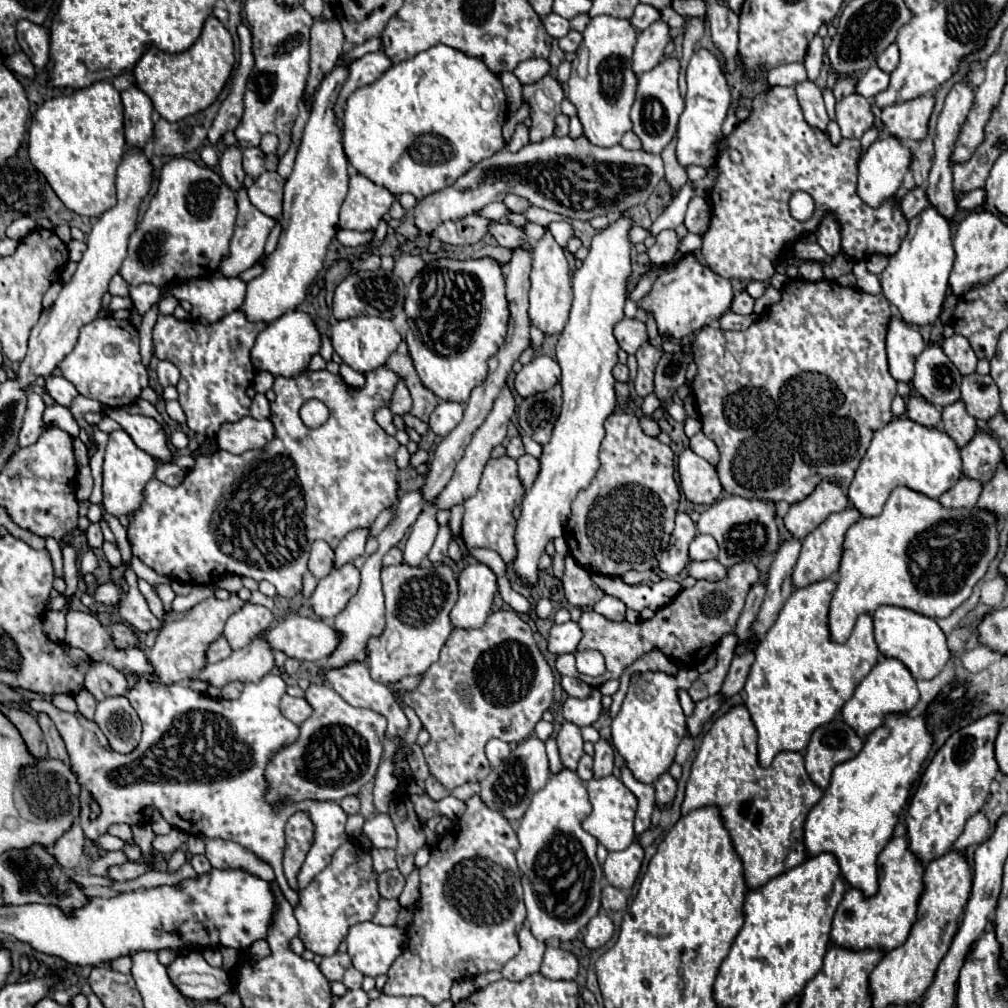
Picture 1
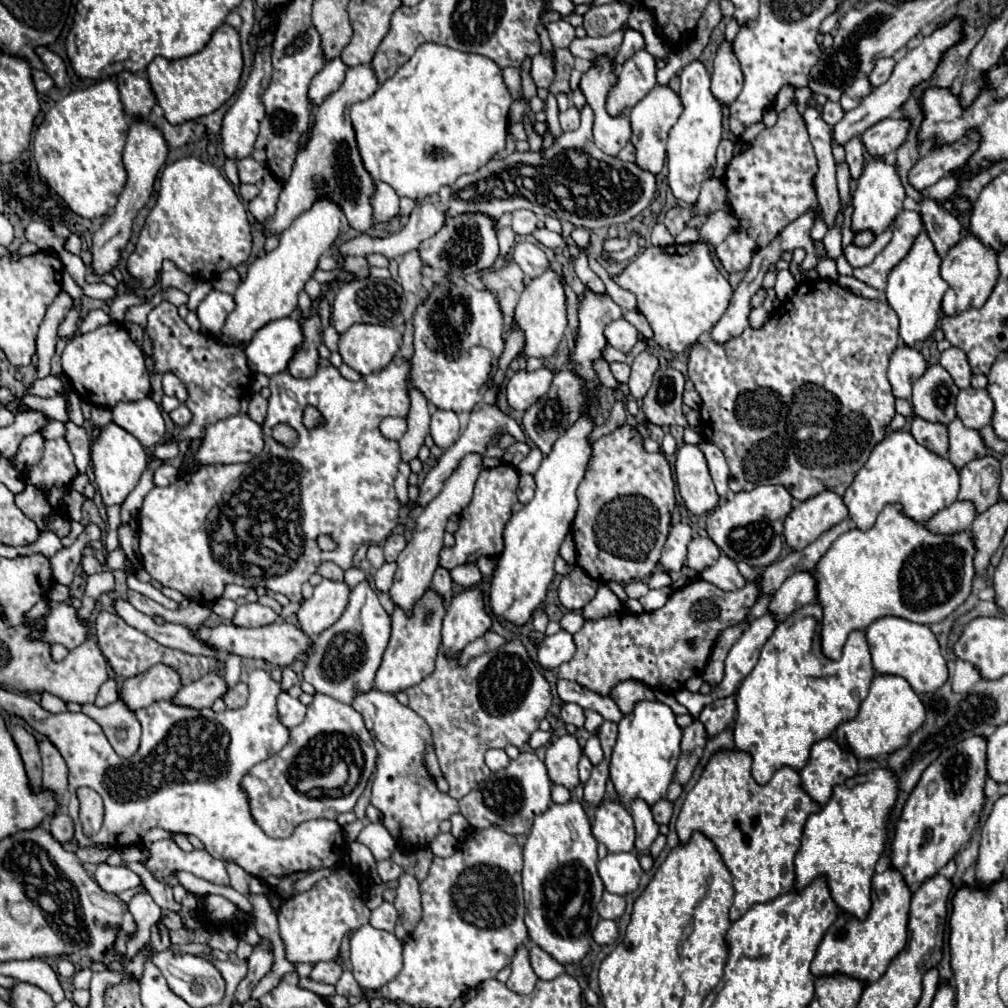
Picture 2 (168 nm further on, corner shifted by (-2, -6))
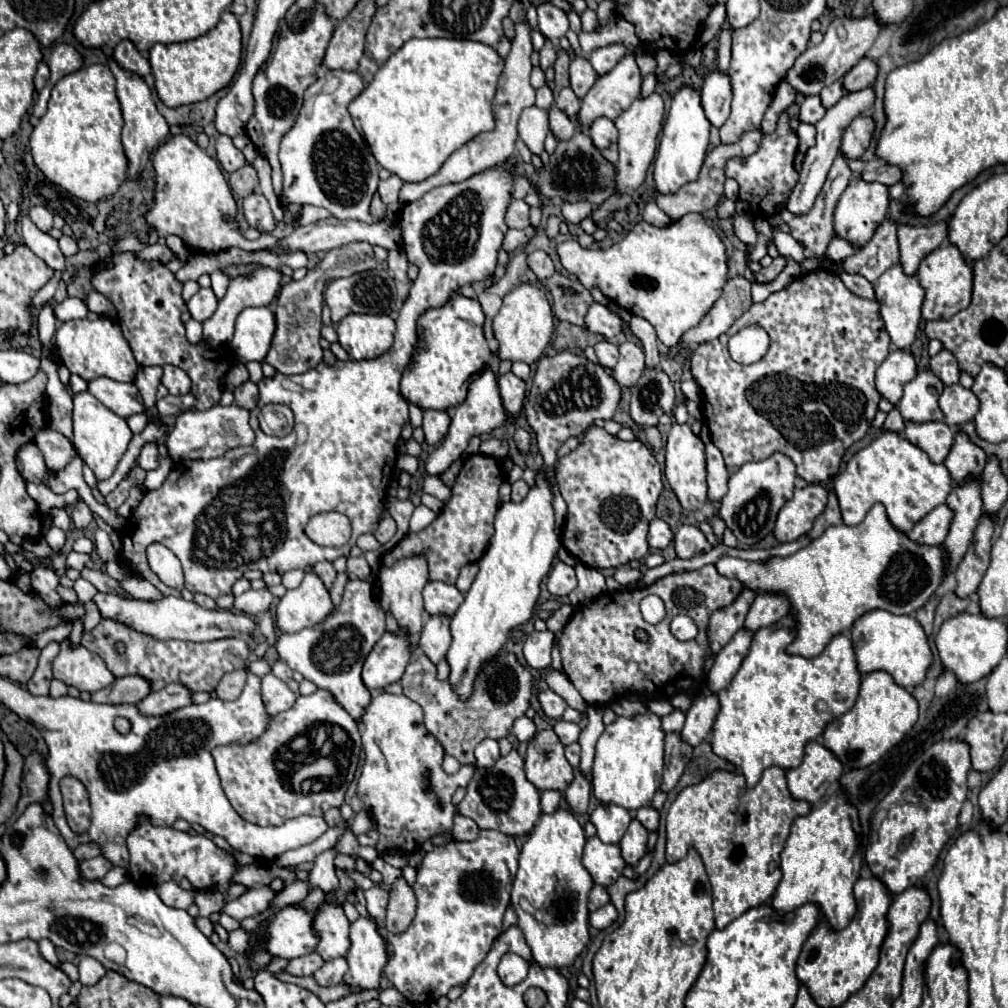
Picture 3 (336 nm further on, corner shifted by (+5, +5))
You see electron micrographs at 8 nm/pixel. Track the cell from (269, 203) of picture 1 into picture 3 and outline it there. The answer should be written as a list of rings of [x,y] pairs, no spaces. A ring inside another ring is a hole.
[[[250,193],[246,199],[244,199],[244,217],[246,221],[250,223],[250,227],[258,229],[260,233],[270,233],[276,225],[276,219],[272,215],[272,209],[266,201],[264,195],[260,193]]]

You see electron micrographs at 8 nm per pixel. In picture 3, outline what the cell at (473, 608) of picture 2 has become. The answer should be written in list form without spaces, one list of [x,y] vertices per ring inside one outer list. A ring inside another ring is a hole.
[[[430,615],[420,633],[420,649],[438,663],[452,645],[450,635],[450,617],[448,615]]]

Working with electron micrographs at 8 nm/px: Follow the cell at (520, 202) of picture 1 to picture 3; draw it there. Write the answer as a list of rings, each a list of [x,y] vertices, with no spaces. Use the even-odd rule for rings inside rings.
[[[512,201],[508,205],[508,213],[506,213],[506,223],[508,227],[512,229],[526,229],[530,223],[528,223],[528,211],[530,207],[526,205],[526,201]]]

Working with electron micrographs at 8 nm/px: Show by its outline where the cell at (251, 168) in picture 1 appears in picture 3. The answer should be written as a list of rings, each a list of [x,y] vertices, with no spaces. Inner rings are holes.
[[[220,135],[216,139],[216,153],[218,153],[218,161],[222,165],[222,169],[226,169],[228,173],[240,169],[246,165],[246,159],[242,155],[242,151],[238,151],[234,145],[232,145],[232,139],[230,137],[224,137]]]

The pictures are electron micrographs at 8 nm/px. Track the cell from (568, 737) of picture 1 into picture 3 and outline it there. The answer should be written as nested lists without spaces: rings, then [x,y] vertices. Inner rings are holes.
[[[544,729],[534,735],[528,743],[524,757],[526,777],[540,789],[560,789],[566,791],[574,771],[564,757],[564,745],[560,743],[554,729]]]

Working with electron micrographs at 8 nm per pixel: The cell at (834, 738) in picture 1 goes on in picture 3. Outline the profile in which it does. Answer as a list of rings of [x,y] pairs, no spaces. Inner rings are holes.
[[[810,741],[804,749],[804,759],[796,769],[786,771],[788,789],[794,799],[804,799],[812,805],[820,803],[830,785],[840,779],[842,763],[838,757],[818,741]]]

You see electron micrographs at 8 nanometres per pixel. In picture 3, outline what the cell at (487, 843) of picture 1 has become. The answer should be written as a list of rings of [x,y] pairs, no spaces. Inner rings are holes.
[[[482,829],[478,839],[474,841],[450,841],[446,845],[434,847],[434,851],[426,853],[422,865],[418,867],[418,877],[412,886],[418,907],[416,917],[404,933],[388,933],[388,943],[392,947],[392,955],[384,967],[384,977],[388,977],[394,987],[406,997],[410,1003],[430,1005],[438,997],[446,995],[452,987],[466,983],[478,967],[488,951],[492,949],[494,939],[500,935],[502,917],[506,907],[510,905],[512,881],[518,869],[518,847],[514,837],[500,833],[496,829]]]

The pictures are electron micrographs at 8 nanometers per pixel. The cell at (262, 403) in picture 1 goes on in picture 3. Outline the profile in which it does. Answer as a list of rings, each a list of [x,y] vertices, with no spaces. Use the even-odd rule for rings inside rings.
[[[252,381],[242,383],[238,389],[234,389],[234,397],[236,397],[236,405],[244,407],[244,409],[254,409],[258,405],[258,385]]]

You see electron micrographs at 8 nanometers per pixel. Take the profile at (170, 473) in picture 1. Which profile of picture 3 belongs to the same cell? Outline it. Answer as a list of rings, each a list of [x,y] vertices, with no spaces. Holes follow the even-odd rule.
[[[146,443],[140,451],[140,457],[138,457],[138,465],[144,469],[144,471],[152,471],[160,465],[160,455],[158,455],[158,449],[156,449],[156,443]]]

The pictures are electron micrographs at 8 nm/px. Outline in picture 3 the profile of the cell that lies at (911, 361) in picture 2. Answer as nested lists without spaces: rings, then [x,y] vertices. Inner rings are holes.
[[[892,347],[884,363],[876,371],[876,389],[882,397],[892,403],[898,403],[902,397],[902,389],[908,381],[916,377],[916,361],[910,351]]]

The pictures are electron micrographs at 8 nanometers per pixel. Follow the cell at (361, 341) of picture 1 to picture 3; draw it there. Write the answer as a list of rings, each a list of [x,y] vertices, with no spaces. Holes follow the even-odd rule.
[[[346,315],[338,327],[338,343],[352,359],[376,359],[392,345],[394,319],[388,315]]]

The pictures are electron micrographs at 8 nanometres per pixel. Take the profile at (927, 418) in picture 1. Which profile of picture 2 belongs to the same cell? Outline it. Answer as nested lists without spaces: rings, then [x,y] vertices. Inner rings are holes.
[[[913,418],[911,434],[919,444],[931,448],[931,452],[939,452],[939,456],[947,456],[949,452],[949,432],[947,426],[937,422],[925,422],[921,418]]]

